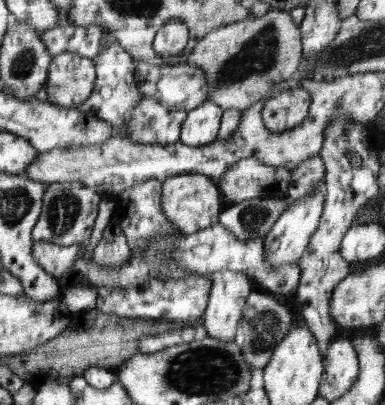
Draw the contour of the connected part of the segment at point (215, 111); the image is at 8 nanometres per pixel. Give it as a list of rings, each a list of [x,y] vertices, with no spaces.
[[[211,101],[202,102],[191,109],[182,122],[182,143],[192,147],[209,145],[216,140],[221,122],[221,107]]]

